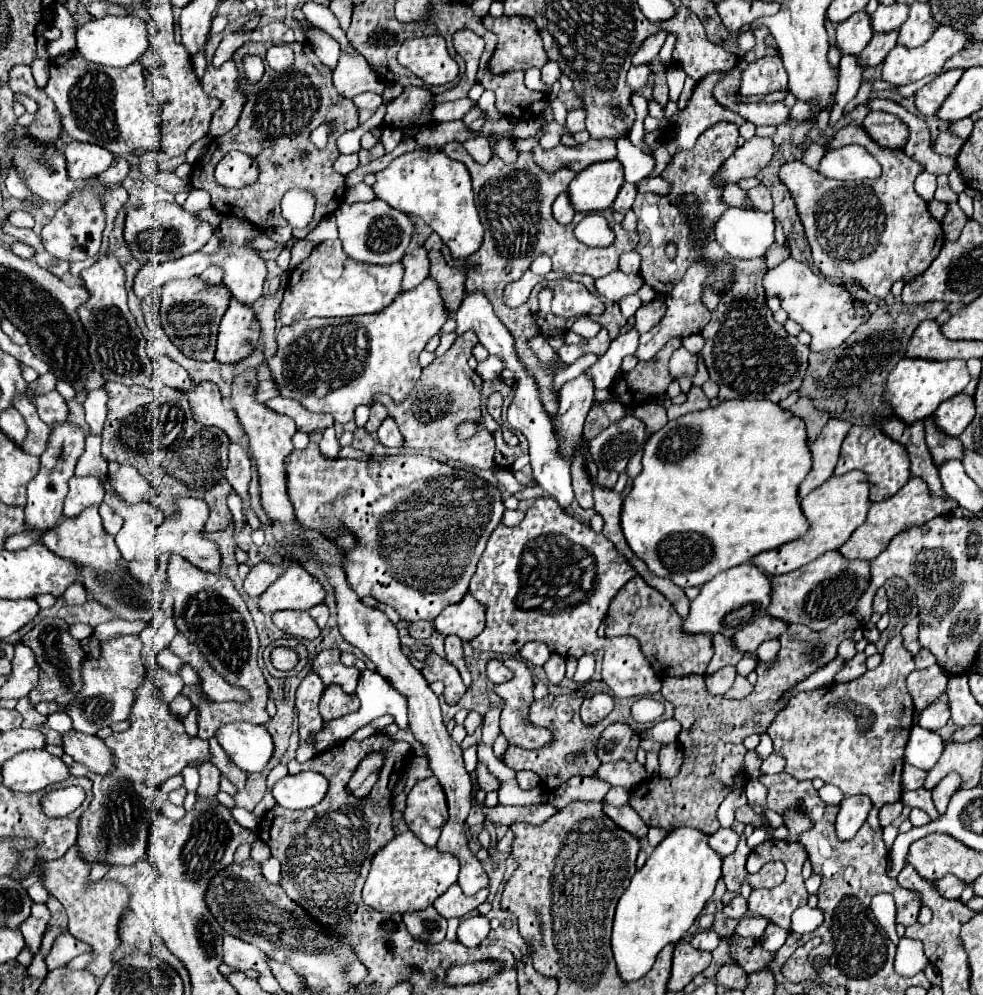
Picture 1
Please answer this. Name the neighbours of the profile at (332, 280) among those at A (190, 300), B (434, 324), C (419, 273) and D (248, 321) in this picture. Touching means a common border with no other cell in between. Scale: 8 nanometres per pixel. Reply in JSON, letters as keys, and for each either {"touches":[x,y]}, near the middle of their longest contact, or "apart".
{"A":"apart","B":{"touches":[342,316]},"C":{"touches":[402,277]},"D":"apart"}

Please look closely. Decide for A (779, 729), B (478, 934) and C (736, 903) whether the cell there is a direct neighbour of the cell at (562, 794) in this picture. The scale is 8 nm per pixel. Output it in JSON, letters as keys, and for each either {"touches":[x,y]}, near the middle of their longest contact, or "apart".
{"A":"apart","B":"apart","C":"apart"}

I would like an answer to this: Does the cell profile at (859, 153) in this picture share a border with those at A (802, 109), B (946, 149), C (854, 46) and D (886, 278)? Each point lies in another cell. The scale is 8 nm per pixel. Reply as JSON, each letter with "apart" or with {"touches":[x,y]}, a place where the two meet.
{"A":"apart","B":"apart","C":"apart","D":{"touches":[858,179]}}

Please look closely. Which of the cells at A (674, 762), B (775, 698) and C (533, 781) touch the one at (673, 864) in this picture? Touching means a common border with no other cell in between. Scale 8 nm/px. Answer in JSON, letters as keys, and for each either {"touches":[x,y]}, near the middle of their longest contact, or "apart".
{"A":"apart","B":{"touches":[691,827]},"C":"apart"}

